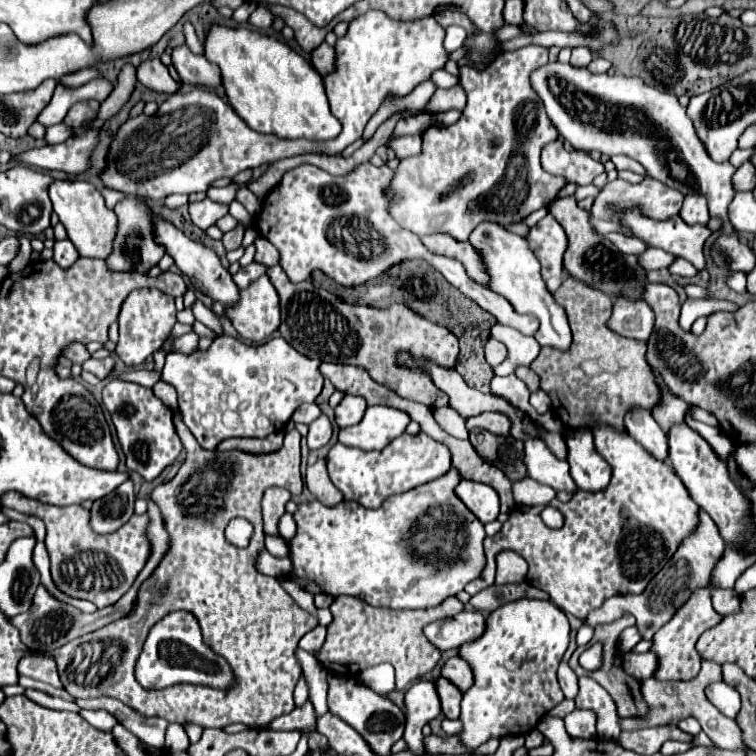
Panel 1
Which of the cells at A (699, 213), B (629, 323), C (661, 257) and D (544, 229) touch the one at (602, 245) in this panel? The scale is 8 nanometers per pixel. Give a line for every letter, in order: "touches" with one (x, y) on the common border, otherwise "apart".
A: apart
B: touches (628, 298)
C: touches (641, 265)
D: touches (566, 237)

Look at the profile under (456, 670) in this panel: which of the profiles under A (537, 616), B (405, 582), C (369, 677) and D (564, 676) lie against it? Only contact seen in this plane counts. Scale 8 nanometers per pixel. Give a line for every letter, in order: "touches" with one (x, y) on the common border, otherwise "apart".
A: touches (471, 671)
B: apart
C: apart
D: apart

